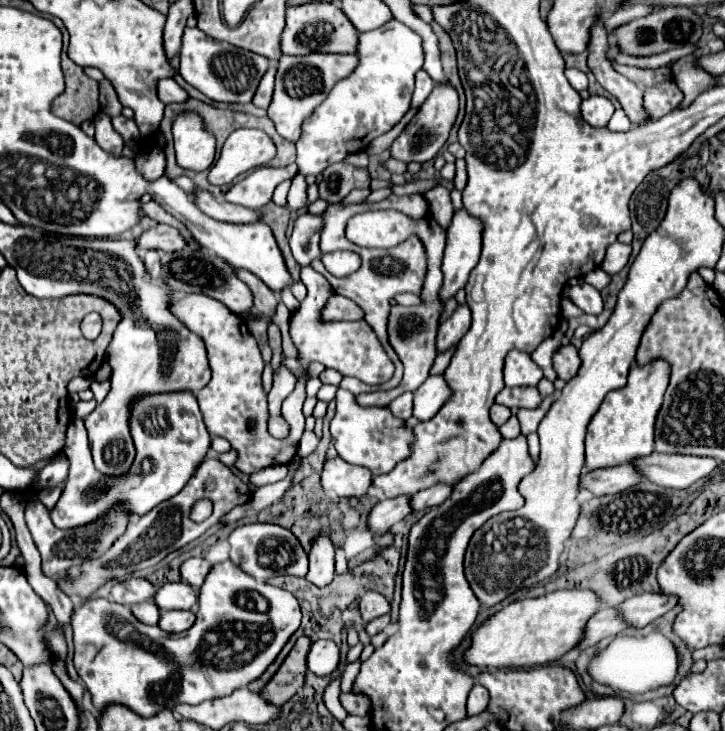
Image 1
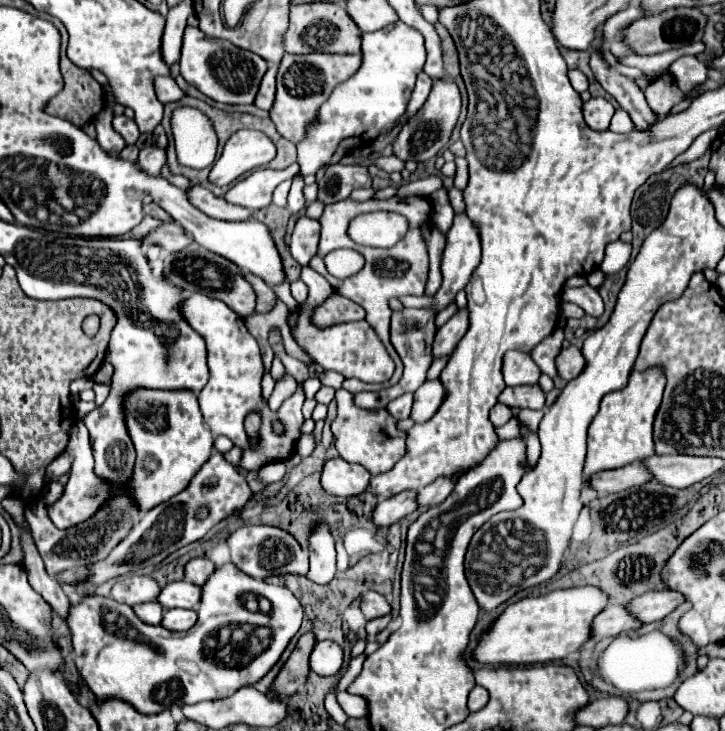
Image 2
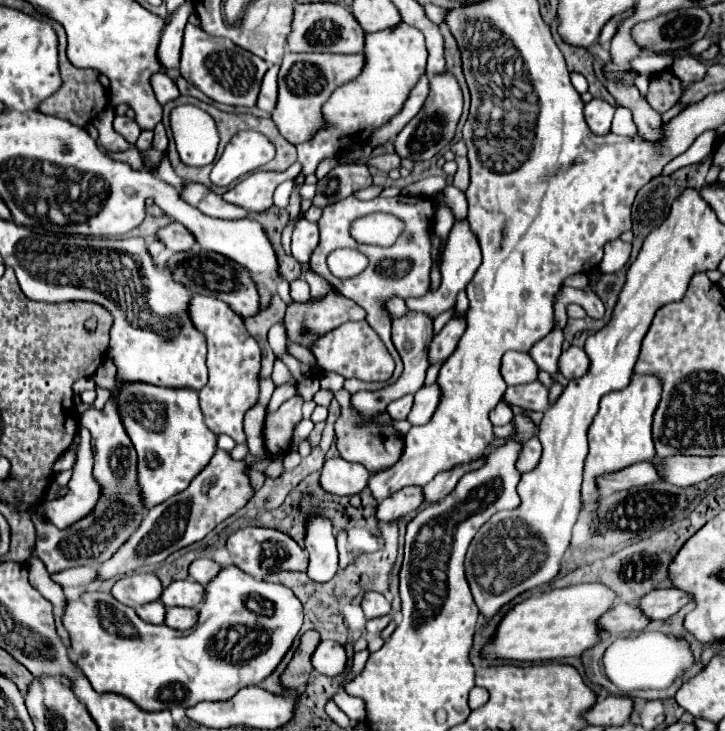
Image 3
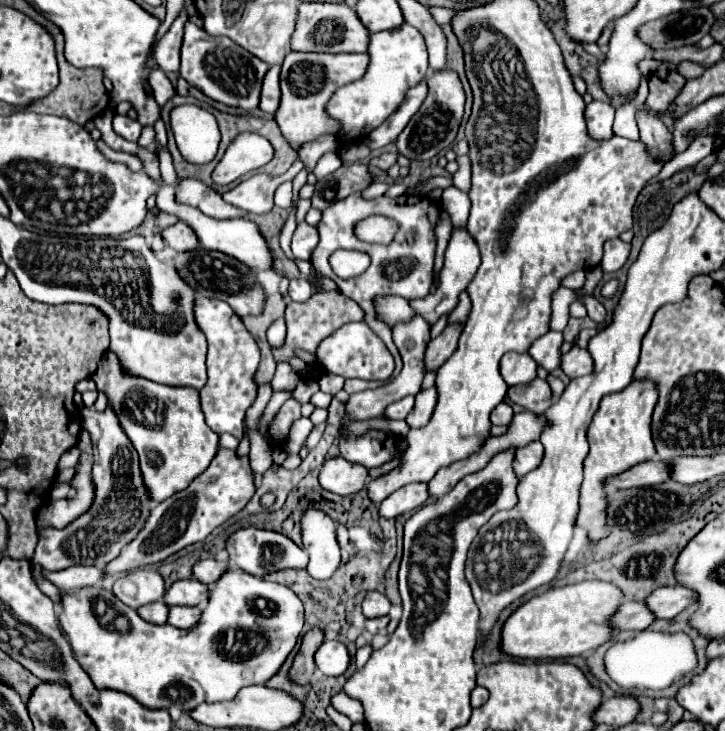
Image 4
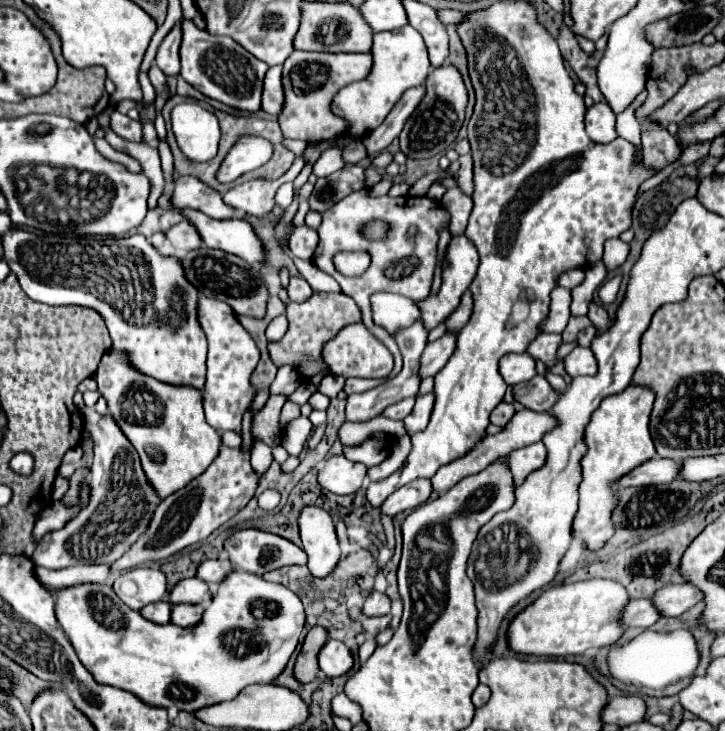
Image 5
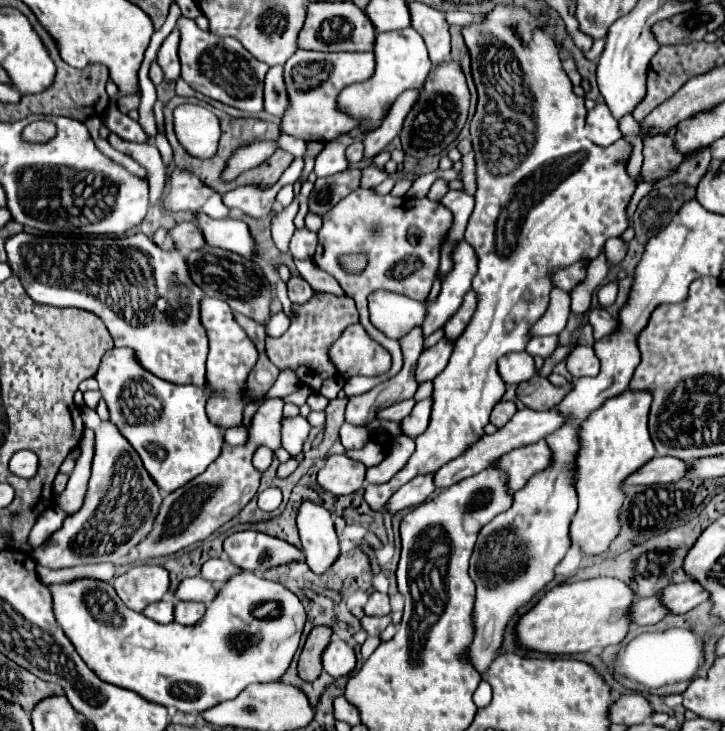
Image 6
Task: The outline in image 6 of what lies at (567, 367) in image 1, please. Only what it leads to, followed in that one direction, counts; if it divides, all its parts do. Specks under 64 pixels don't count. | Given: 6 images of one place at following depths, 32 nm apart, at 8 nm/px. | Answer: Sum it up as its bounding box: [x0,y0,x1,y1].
[566,346,600,378]

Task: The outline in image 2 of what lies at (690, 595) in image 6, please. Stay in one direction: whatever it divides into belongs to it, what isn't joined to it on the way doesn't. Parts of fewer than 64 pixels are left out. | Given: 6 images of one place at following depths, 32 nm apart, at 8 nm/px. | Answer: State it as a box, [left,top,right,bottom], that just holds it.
[626,590,684,624]

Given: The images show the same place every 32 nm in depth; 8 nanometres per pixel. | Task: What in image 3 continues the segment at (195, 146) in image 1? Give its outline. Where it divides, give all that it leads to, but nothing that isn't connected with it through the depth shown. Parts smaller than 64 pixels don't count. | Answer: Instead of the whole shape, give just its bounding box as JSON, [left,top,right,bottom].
[170,106,220,168]

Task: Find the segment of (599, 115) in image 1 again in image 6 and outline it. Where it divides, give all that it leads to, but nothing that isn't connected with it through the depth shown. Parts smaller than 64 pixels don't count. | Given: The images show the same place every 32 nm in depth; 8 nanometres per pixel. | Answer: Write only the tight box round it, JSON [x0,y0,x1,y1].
[586,104,622,146]

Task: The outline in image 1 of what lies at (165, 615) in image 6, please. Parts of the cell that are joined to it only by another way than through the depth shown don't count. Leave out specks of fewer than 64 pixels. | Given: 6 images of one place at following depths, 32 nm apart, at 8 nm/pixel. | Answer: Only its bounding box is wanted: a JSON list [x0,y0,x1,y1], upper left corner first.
[132,602,160,624]

